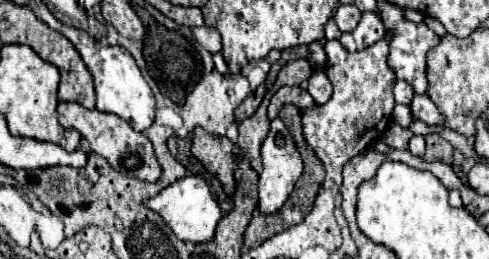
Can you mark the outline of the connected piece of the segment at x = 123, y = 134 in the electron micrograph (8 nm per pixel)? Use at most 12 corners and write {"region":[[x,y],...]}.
{"region":[[59,102],[75,128],[125,176],[159,180],[145,134],[115,114]]}

